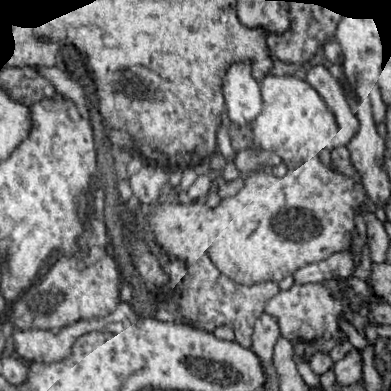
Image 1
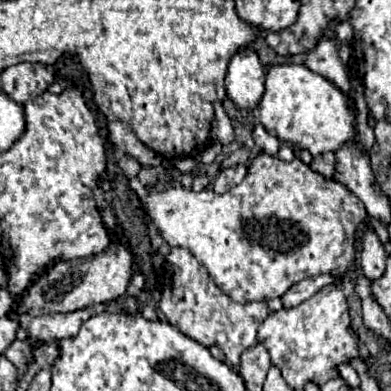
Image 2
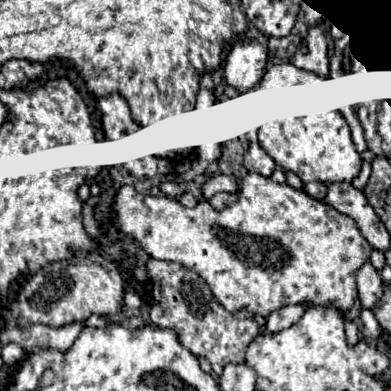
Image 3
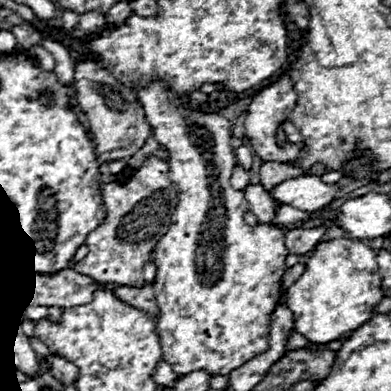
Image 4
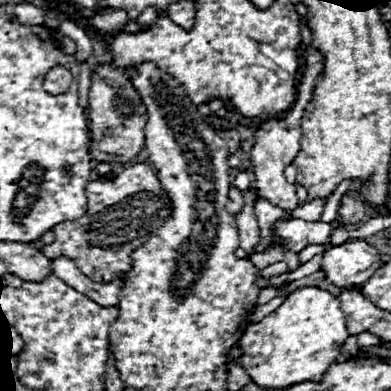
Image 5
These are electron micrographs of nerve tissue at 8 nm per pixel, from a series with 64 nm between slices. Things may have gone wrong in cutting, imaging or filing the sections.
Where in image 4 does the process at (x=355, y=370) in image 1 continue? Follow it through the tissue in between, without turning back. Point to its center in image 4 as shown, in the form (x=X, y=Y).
(x=64, y=371)

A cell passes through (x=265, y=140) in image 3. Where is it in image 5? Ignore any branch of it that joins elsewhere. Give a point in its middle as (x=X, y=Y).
(x=305, y=332)

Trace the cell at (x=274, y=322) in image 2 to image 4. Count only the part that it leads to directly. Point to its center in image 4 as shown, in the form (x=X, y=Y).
(x=115, y=348)

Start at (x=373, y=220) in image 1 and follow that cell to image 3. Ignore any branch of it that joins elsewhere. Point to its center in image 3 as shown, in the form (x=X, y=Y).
(x=370, y=284)

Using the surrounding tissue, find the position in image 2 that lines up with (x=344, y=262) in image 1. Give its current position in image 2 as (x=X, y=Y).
(x=339, y=272)

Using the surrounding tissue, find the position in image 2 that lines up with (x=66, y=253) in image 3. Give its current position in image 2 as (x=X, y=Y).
(x=85, y=251)

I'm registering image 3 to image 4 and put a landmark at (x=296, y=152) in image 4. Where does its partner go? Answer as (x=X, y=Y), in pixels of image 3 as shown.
(x=169, y=103)

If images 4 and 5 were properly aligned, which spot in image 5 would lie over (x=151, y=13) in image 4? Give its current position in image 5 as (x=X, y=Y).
(x=179, y=17)

